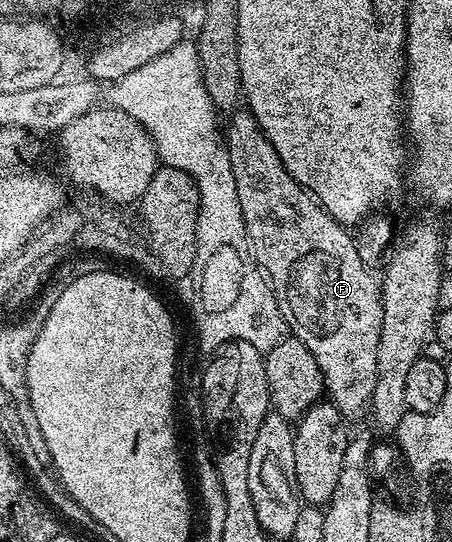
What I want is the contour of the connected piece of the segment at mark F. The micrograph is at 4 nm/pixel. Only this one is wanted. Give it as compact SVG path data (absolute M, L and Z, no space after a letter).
M240 107L227 118L226 148L234 183L238 191L238 203L242 203L242 215L246 223L248 245L276 297L276 306L282 315L287 332L306 345L321 368L324 387L333 405L352 419L355 413L365 412L372 400L378 363L378 339L382 335L382 299L380 281L372 278L364 266L364 257L345 226L339 225L317 203L308 190L303 189L286 171L278 151L266 139L262 127L247 108Z

